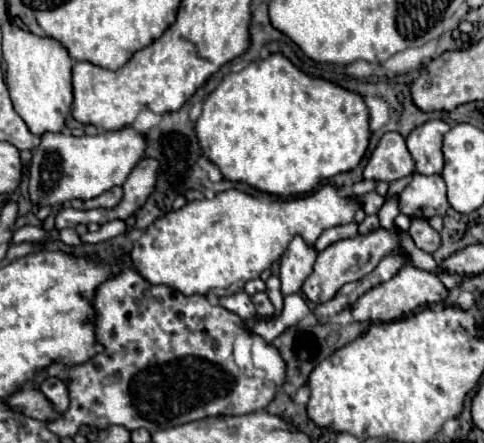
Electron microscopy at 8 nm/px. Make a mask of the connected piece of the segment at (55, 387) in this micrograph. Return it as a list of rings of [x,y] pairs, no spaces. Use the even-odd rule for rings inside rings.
[[[47,376],[47,378],[41,380],[39,390],[53,404],[55,412],[61,414],[61,412],[67,410],[67,406],[69,406],[69,392],[67,392],[67,386],[63,384],[63,380]]]

